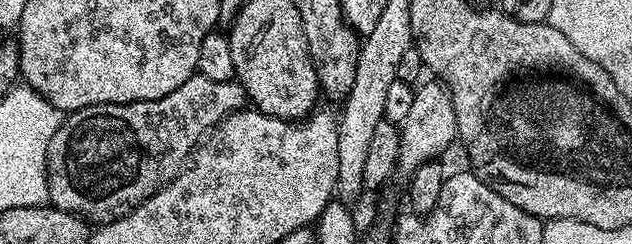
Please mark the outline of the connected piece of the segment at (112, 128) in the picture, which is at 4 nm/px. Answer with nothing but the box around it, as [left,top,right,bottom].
[48,73,245,225]

